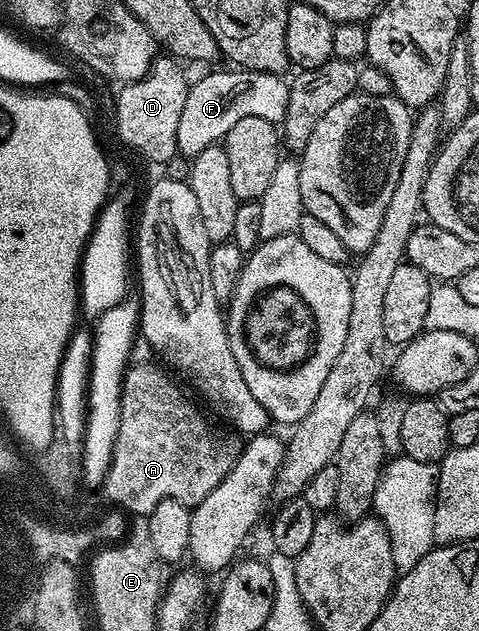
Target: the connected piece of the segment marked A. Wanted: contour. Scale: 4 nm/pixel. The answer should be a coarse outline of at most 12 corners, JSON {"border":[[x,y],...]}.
{"border":[[124,374],[102,494],[132,516],[195,508],[238,446],[177,379]]}

